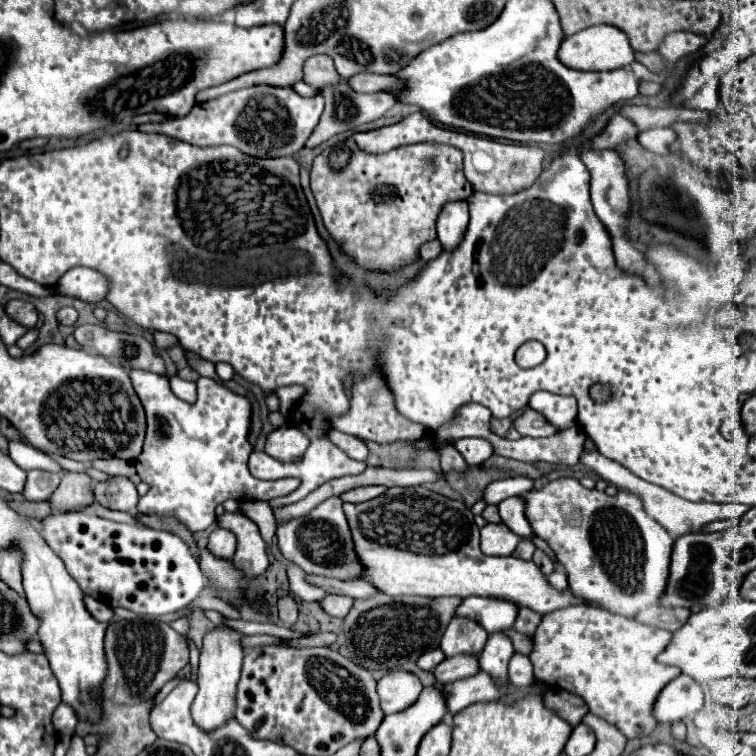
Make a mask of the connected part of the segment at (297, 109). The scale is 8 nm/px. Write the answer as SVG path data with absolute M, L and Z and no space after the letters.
M252 86L246 90L236 90L224 94L216 100L196 104L188 116L166 118L164 122L140 124L140 132L156 132L178 138L194 146L234 146L248 156L258 158L280 158L294 156L304 148L306 140L312 134L312 128L318 124L318 118L324 110L324 100L320 94L314 98L304 98L292 88L274 88L274 86Z

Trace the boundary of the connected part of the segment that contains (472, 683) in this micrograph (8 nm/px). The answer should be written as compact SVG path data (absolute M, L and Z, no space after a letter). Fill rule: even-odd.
M478 672L472 678L464 678L464 680L446 684L444 694L448 700L450 714L458 714L460 710L464 710L470 704L492 702L492 700L500 700L500 698L508 696L510 684L508 684L508 688L496 688L496 684L492 684L492 676L486 676L486 672Z

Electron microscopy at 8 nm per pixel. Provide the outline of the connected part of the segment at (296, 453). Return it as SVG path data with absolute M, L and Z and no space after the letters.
M284 424L274 430L266 440L266 454L280 462L296 462L308 448L308 436L292 424Z

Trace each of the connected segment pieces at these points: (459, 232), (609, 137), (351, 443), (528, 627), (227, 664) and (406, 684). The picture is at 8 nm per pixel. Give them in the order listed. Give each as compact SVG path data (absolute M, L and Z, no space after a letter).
M450 202L442 208L438 216L438 240L444 250L456 248L464 238L468 228L468 204L466 202Z
M616 114L612 116L612 120L608 122L608 126L604 128L604 132L600 136L596 136L592 140L590 146L586 148L592 148L592 150L604 150L604 148L616 148L618 144L622 144L624 140L628 138L636 138L638 136L638 128L626 120L622 114Z
M330 430L330 438L332 438L332 442L334 442L340 450L344 450L352 460L360 460L360 462L366 460L368 448L366 448L366 444L364 444L362 440L354 438L354 436L348 436L348 434L342 434L342 432L338 432L338 430Z
M520 608L518 616L516 616L516 622L514 622L514 630L532 636L536 632L540 620L542 620L542 616L538 612L532 612L530 608Z
M212 628L204 636L204 644L200 650L200 668L198 668L198 696L192 704L194 722L202 730L216 730L226 724L228 718L234 716L236 706L236 682L240 680L240 668L244 650L240 646L242 634L232 628Z
M390 672L378 680L378 694L384 714L400 712L416 702L422 692L420 680L412 672Z

